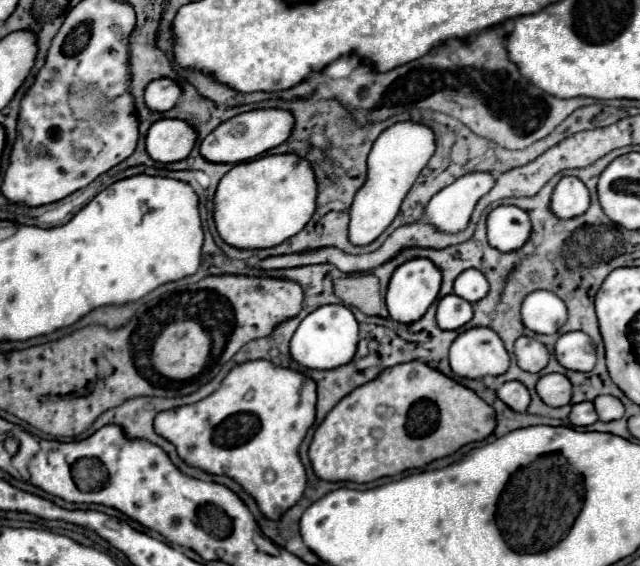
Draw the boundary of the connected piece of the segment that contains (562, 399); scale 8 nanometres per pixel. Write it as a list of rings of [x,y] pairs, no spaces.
[[[561,373],[543,375],[537,381],[537,393],[551,407],[567,405],[571,401],[571,381]]]

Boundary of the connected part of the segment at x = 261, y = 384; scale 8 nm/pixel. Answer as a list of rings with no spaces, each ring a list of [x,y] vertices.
[[[259,359],[253,363],[237,365],[223,379],[221,387],[199,403],[161,411],[155,417],[155,431],[175,445],[177,455],[195,469],[211,475],[227,475],[235,479],[257,503],[267,519],[277,521],[287,509],[291,509],[305,491],[305,467],[297,455],[297,449],[305,437],[305,431],[315,421],[315,399],[303,399],[305,375],[275,367],[273,363]]]

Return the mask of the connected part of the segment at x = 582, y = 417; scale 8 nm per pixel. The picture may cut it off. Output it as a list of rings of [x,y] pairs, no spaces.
[[[577,403],[569,413],[569,423],[575,427],[585,427],[597,421],[597,413],[593,403]]]

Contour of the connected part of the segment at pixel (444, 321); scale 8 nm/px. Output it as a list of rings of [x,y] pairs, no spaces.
[[[451,293],[439,301],[437,325],[441,329],[459,329],[465,323],[469,323],[471,317],[473,317],[473,309],[465,299]]]

